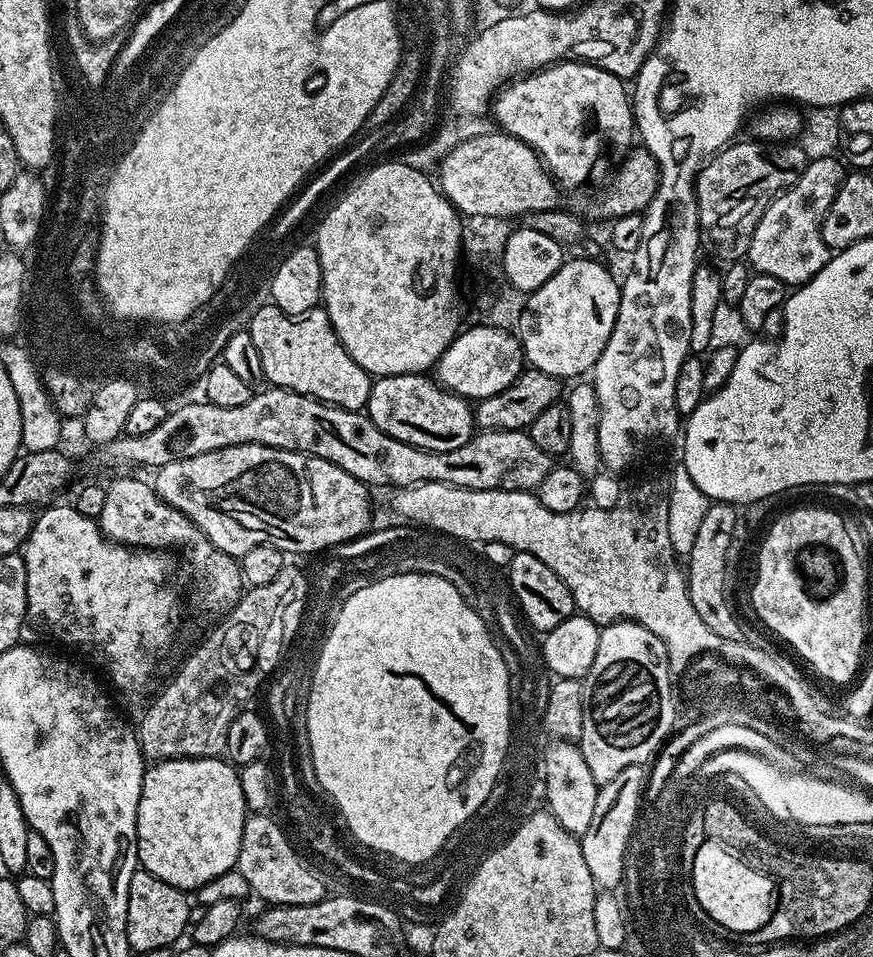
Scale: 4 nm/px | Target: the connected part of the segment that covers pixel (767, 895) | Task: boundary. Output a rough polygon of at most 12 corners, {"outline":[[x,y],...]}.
{"outline":[[715,838],[694,858],[692,884],[723,931],[760,932],[774,880]]}

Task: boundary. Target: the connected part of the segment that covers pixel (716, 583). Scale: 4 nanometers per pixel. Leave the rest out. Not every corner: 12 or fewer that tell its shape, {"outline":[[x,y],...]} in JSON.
{"outline":[[709,503],[686,558],[690,602],[718,638],[746,634],[728,605],[737,505]]}

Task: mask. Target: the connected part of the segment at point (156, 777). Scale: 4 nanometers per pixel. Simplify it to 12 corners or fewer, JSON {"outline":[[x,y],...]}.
{"outline":[[227,759],[145,771],[139,867],[195,890],[236,867],[246,809]]}

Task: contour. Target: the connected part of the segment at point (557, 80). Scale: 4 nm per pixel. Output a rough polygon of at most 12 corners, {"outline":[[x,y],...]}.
{"outline":[[566,60],[490,112],[561,189],[607,181],[633,147],[623,79]]}

